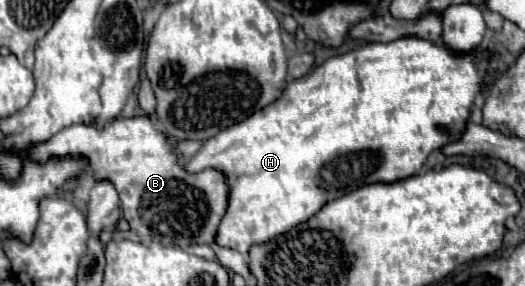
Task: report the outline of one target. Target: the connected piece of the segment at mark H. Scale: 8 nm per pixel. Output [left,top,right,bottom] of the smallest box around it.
[187,36,489,254]

